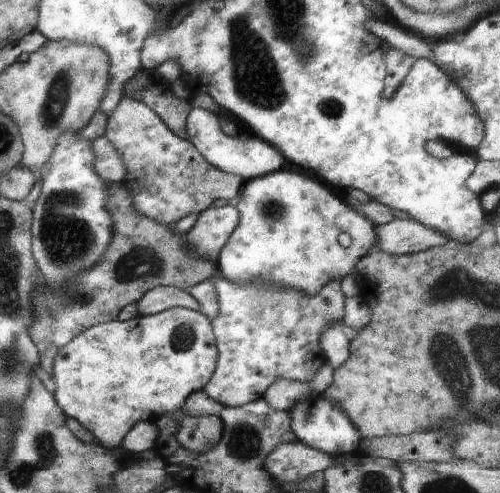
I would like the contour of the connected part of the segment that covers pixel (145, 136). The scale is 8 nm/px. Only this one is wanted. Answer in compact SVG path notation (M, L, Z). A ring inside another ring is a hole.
M121 98L117 107L113 109L113 113L107 117L107 128L104 135L109 139L109 143L119 151L119 155L129 171L122 183L131 193L135 211L145 215L147 219L153 219L155 223L173 225L183 217L187 217L189 213L200 214L209 208L215 199L227 199L231 205L237 205L241 199L246 180L239 175L231 175L231 173L225 173L225 171L209 165L189 139L178 138L145 103Z

